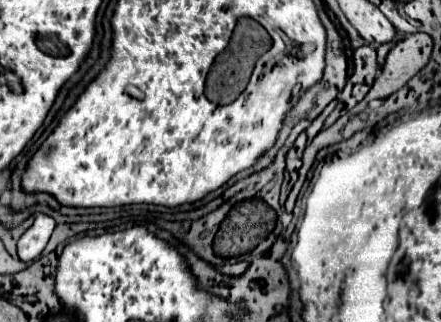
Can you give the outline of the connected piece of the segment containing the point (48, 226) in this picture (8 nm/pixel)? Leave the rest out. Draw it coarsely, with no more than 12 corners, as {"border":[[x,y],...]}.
{"border":[[36,214],[17,241],[19,259],[39,257],[56,222]]}

